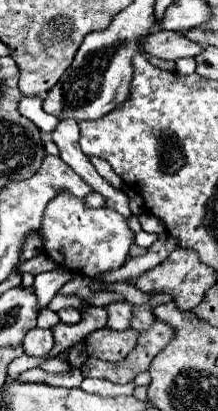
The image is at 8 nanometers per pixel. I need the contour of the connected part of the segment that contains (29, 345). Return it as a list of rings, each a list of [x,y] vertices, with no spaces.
[[[35,327],[33,331],[29,331],[23,339],[23,349],[27,355],[33,357],[43,357],[51,351],[53,347],[53,333],[49,329],[39,329]]]

